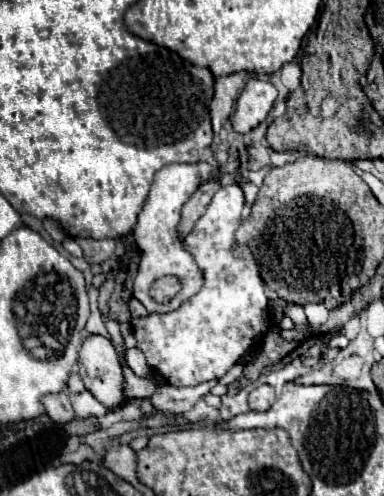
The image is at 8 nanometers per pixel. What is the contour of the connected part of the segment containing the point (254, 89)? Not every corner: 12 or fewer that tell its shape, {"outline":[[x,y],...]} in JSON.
{"outline":[[250,78],[236,102],[234,130],[256,128],[272,110],[278,90]]}

